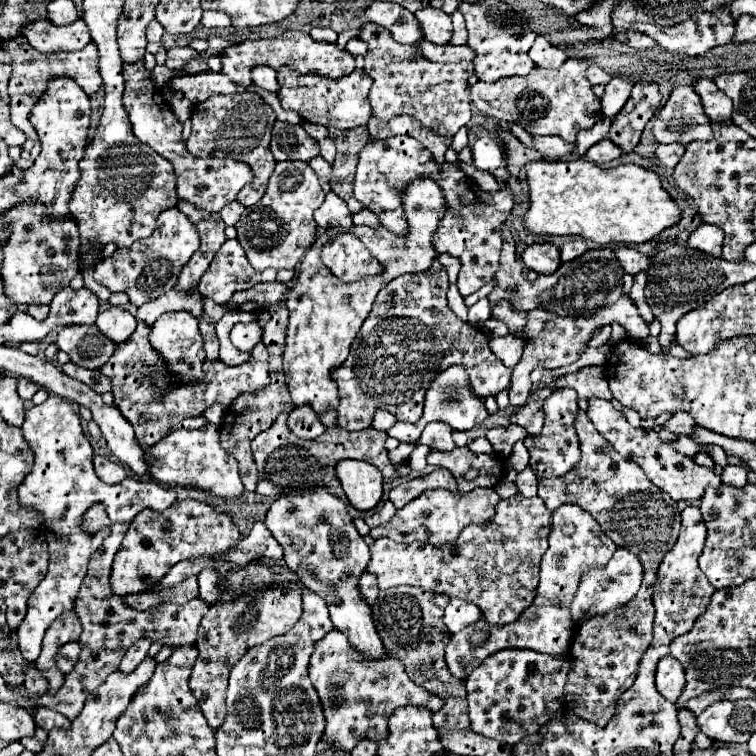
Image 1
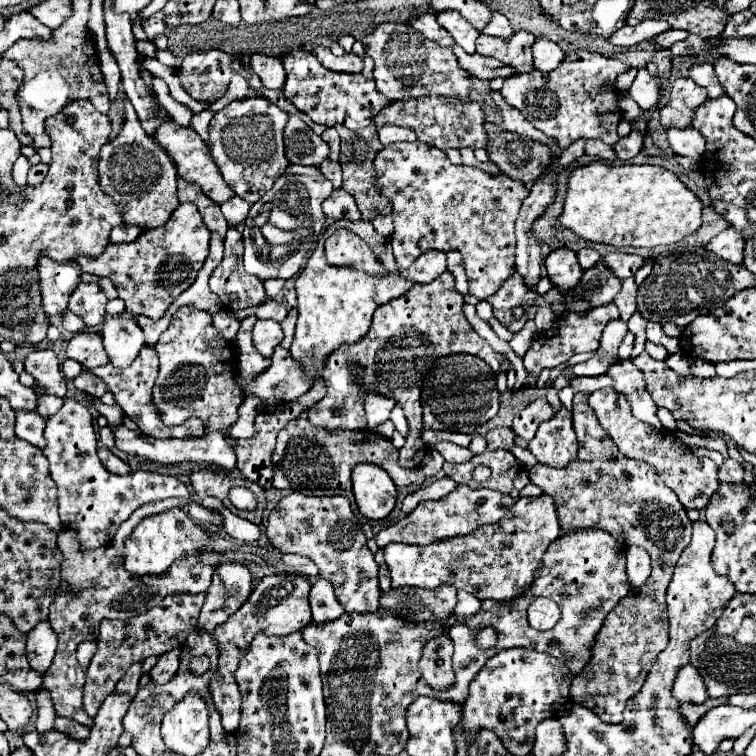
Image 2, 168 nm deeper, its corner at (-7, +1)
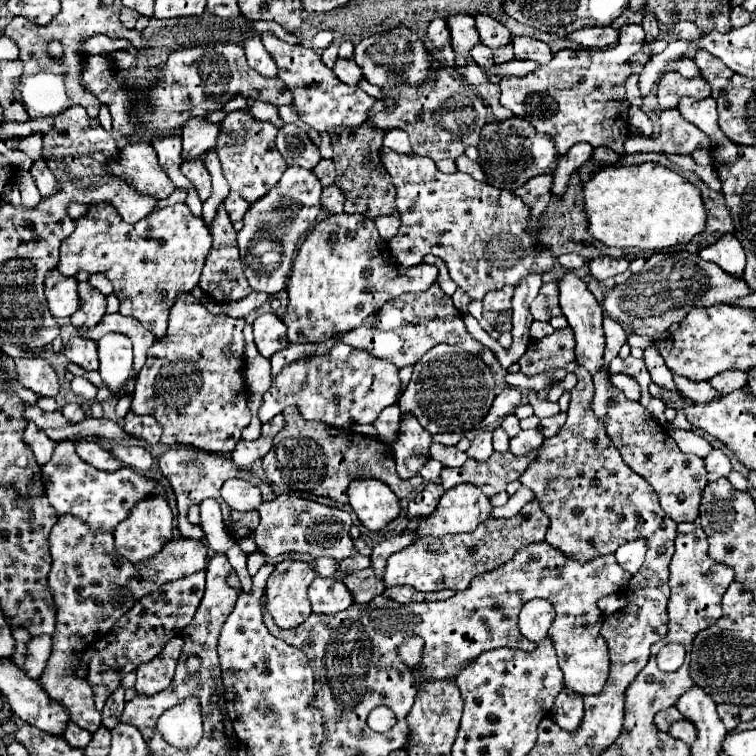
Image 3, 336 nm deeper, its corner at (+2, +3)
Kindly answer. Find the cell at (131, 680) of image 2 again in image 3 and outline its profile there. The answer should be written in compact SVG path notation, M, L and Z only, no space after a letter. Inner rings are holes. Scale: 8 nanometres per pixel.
M118 685L118 689L112 693L112 697L108 697L108 701L102 709L102 721L108 729L112 729L120 721L122 709L124 709L124 687Z

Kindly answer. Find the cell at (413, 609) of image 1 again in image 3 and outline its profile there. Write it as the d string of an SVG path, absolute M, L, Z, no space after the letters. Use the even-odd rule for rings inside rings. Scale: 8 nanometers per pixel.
M398 585L398 587L386 587L382 595L388 597L388 599L396 599L400 603L410 603L410 601L442 601L442 599L452 597L454 593L450 589L448 591L442 589L442 591L432 591L432 593L420 593L412 587Z

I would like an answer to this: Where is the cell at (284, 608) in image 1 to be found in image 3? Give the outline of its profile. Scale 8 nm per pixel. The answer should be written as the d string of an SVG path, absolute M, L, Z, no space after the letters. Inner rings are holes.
M282 561L268 577L266 609L280 629L298 627L312 613L306 589L314 577L312 565L302 561Z

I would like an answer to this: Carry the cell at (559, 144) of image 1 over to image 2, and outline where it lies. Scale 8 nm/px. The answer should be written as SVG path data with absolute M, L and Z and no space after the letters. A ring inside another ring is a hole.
M489 89L489 95L491 95L491 99L495 101L495 105L499 107L507 131L517 133L517 135L525 135L525 137L529 137L529 139L537 139L539 143L553 143L553 139L547 139L541 131L537 131L531 123L527 123L525 117L521 117L521 111L517 111L517 109L511 107L511 105L507 105L505 99L503 99L503 95L501 95L499 91Z

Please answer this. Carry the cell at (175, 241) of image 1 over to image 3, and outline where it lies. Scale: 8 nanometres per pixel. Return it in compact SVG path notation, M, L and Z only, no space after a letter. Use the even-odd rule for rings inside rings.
M98 203L98 205L90 205L88 215L76 221L74 233L62 243L58 271L66 277L74 277L78 271L104 273L114 285L114 295L120 299L120 313L132 315L144 327L148 327L156 335L156 339L162 339L166 335L168 311L174 305L176 295L190 293L198 285L204 259L208 257L210 247L212 247L212 235L208 227L200 217L192 215L188 205L184 203L164 207L134 225L126 225L110 205L104 207L104 203L102 205Z

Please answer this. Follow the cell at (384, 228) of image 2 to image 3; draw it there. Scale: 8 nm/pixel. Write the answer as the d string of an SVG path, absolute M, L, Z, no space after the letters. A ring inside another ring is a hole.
M379 216L376 217L376 221L374 221L374 225L376 225L376 229L380 231L380 237L384 239L384 241L390 241L394 235L396 235L396 231L398 231L398 225L400 223L400 219L395 216Z

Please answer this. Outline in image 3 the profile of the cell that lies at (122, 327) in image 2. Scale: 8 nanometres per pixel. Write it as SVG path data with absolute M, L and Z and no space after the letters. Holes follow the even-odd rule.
M106 333L98 339L98 355L100 355L100 375L104 383L118 393L130 377L132 369L132 343L122 333Z

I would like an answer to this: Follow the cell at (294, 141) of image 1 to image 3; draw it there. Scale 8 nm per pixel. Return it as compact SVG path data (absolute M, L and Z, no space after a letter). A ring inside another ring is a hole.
M284 123L276 137L276 147L288 165L298 165L304 169L314 169L316 163L322 159L318 147L312 139L294 123Z

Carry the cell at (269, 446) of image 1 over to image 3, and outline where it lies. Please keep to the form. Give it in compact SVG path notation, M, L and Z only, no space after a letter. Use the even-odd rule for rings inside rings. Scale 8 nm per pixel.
M294 405L284 409L282 415L286 425L276 435L274 447L262 459L266 481L282 491L326 495L340 503L346 503L346 489L356 477L374 477L384 481L398 499L408 497L408 493L416 491L424 483L420 475L412 479L400 479L394 469L392 447L376 437L360 435L350 429L322 425L316 421L306 421Z

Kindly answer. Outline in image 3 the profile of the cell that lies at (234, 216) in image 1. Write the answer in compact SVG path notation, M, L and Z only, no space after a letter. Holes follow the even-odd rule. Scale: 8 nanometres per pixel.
M230 191L230 195L224 199L224 209L226 209L226 213L228 213L230 221L232 221L232 223L236 223L236 221L240 221L240 219L242 219L242 215L246 213L248 203L246 203L238 193Z

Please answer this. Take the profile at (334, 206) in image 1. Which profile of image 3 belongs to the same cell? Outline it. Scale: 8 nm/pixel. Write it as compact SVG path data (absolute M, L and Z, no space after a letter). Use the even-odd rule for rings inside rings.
M336 185L324 187L320 201L328 213L342 213L344 211L344 193Z

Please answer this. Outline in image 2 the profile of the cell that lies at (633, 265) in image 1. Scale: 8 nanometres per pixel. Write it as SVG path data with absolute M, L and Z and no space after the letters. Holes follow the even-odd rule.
M609 253L601 259L605 263L605 267L609 267L613 271L615 277L619 277L621 281L627 277L633 277L637 273L637 269L645 263L643 257L639 255L625 255L625 253Z

